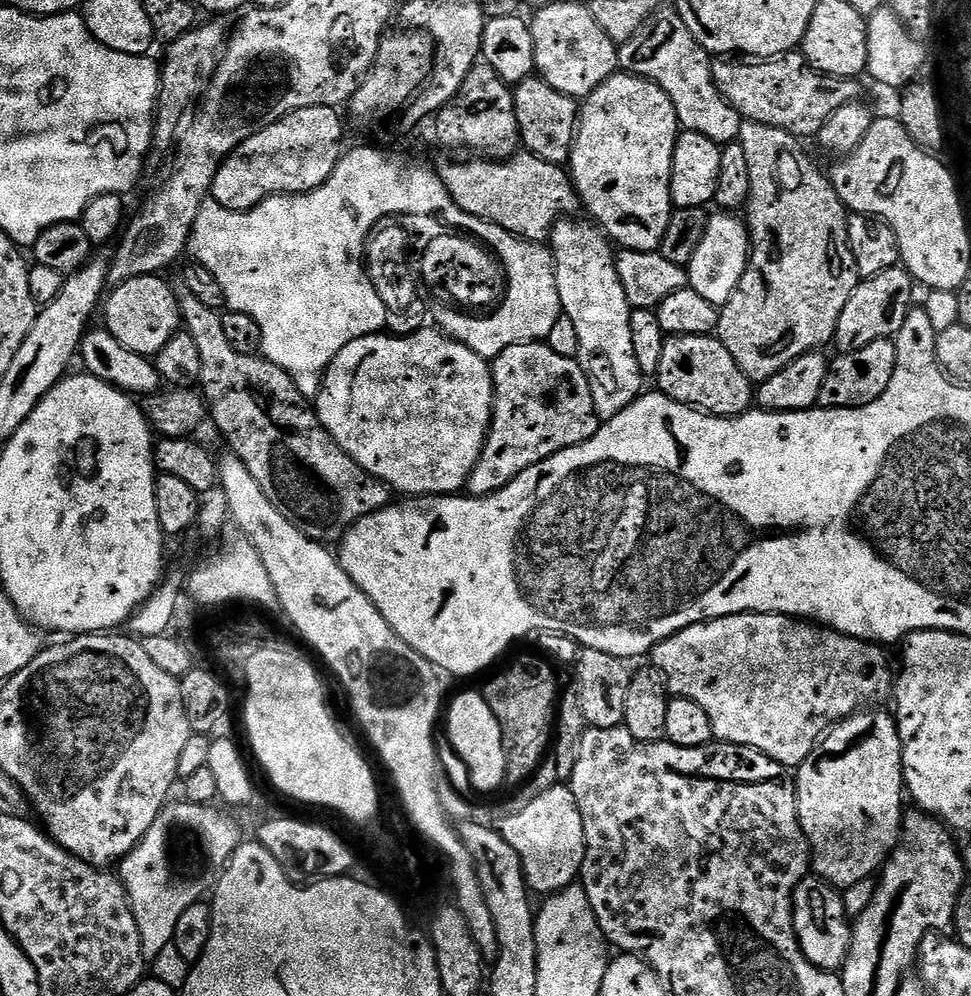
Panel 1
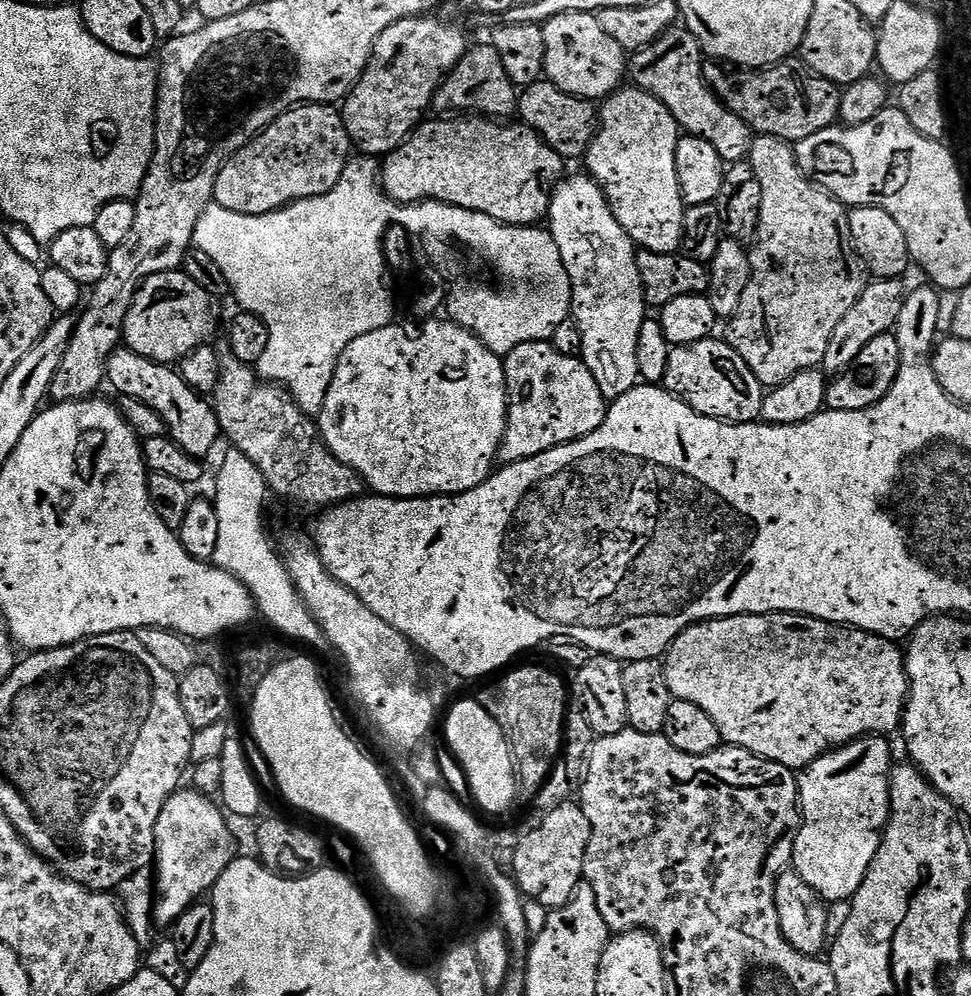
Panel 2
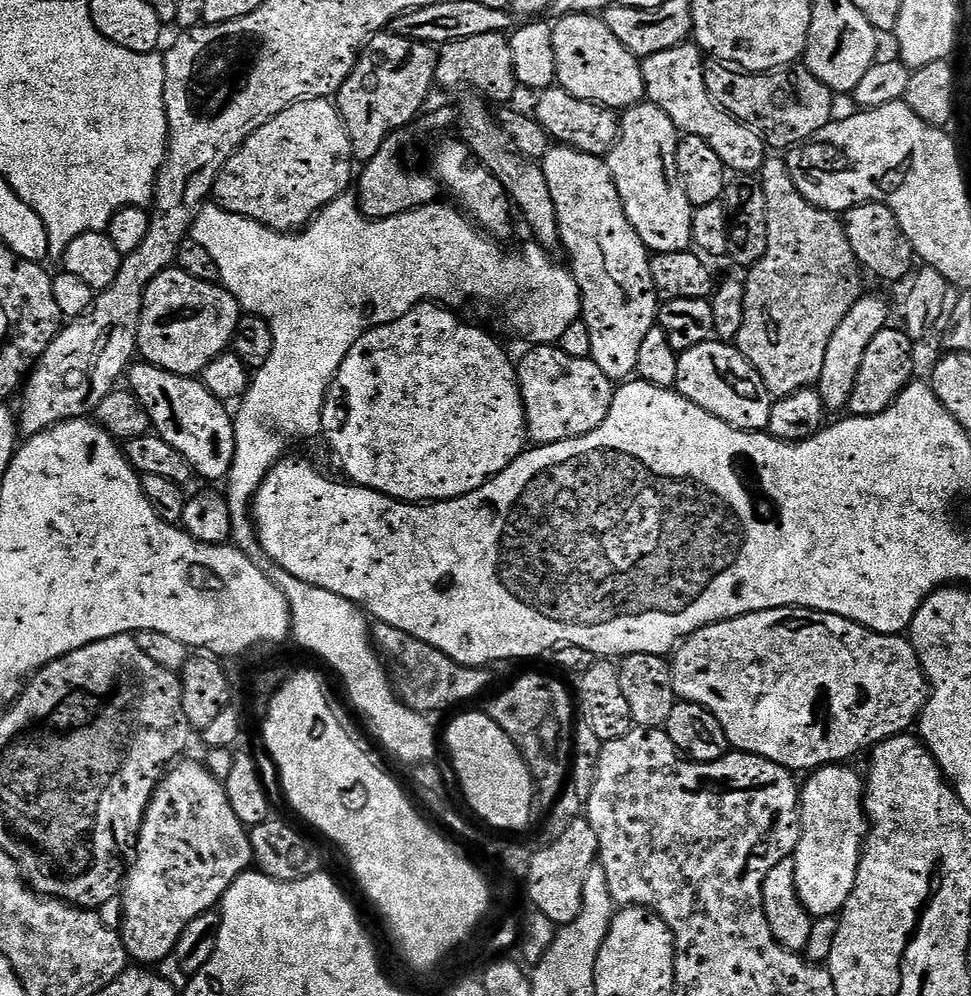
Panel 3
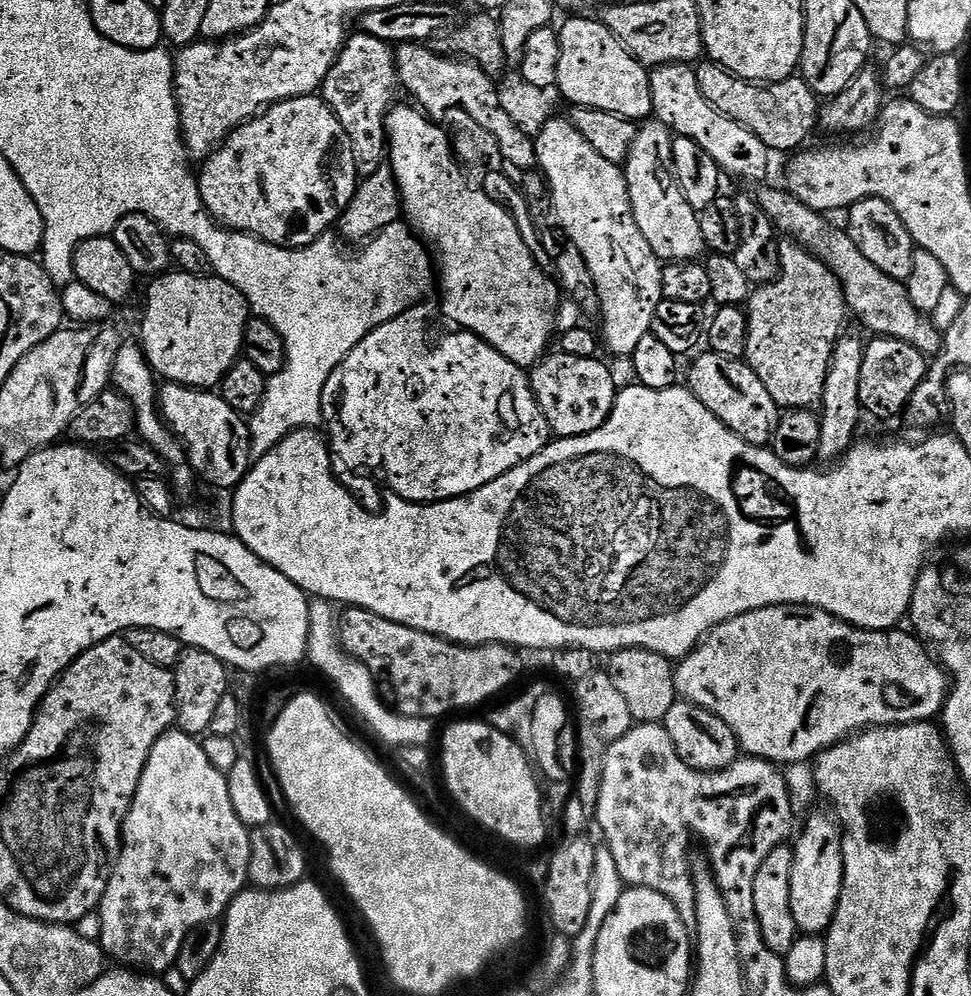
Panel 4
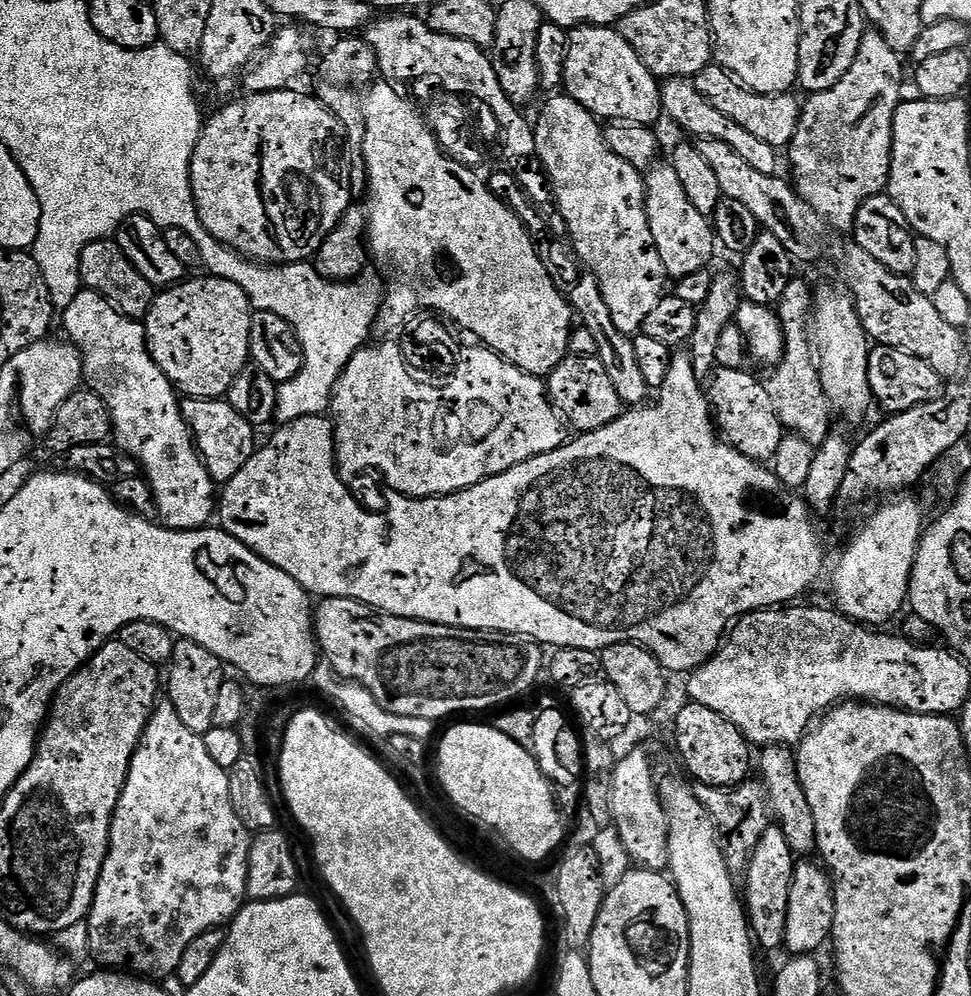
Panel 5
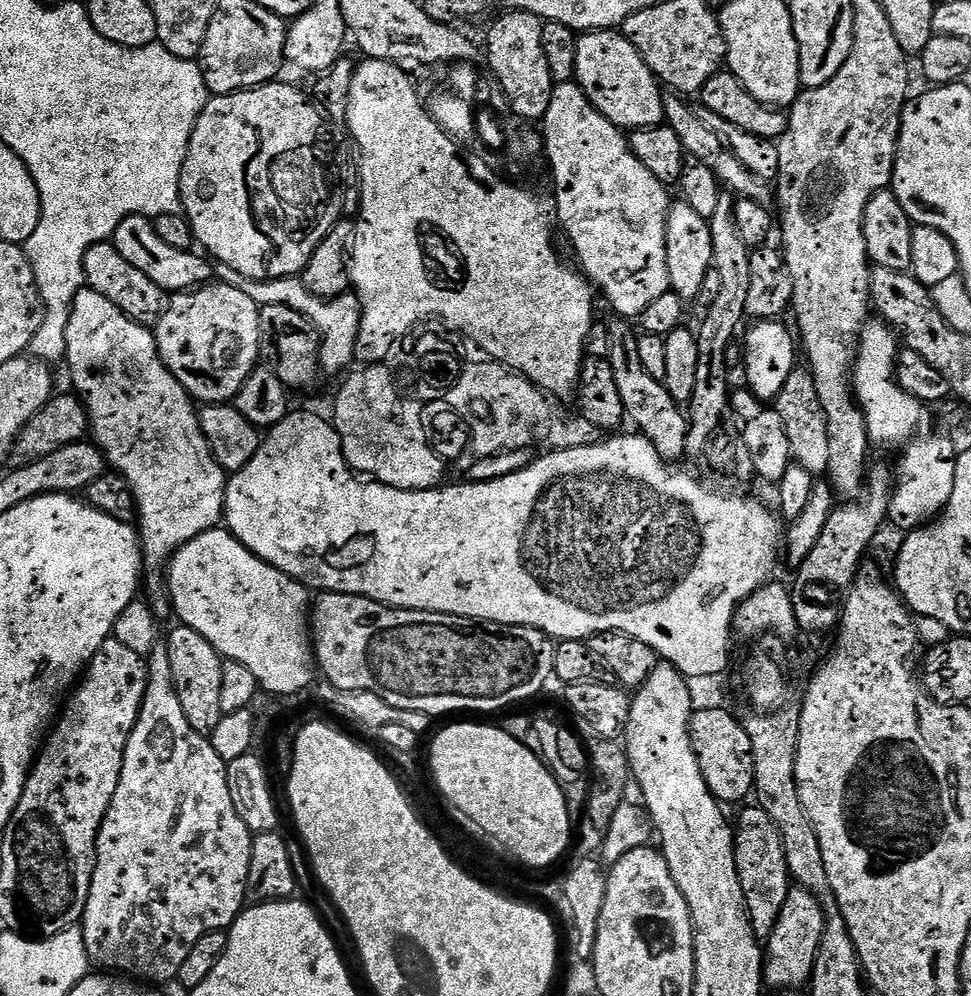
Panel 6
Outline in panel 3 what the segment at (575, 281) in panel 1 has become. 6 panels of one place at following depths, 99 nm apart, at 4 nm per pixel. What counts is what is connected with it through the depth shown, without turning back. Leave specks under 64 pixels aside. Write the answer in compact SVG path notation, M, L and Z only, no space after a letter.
M552 146L542 157L542 167L558 218L560 244L568 251L567 263L578 282L582 319L586 330L590 330L590 359L596 363L598 370L602 370L602 374L606 374L606 378L613 382L627 381L638 366L638 350L646 334L650 334L650 330L658 324L658 297L650 278L650 253L642 238L638 238L634 226L630 226L622 198L614 186L614 178L601 157L573 148Z

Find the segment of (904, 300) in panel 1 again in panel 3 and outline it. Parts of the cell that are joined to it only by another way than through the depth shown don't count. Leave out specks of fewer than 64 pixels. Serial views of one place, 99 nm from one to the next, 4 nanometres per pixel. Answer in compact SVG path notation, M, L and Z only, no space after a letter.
M861 295L854 306L850 306L850 314L842 318L838 330L830 338L830 346L826 346L826 359L822 362L822 374L818 378L815 390L822 398L825 409L829 413L847 409L850 394L854 394L854 382L858 378L858 370L862 367L862 357L866 354L866 346L883 328L889 327L888 304L880 296Z

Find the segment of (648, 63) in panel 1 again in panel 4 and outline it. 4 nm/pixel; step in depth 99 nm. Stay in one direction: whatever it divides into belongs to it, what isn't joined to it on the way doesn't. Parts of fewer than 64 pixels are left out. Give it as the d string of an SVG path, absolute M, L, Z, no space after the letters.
M663 64L660 68L651 69L648 81L650 82L652 111L655 119L667 126L669 132L698 142L698 146L702 146L702 150L706 150L706 154L710 154L710 158L714 158L714 162L718 162L721 173L728 175L729 172L730 175L737 176L740 180L767 178L770 149L764 145L762 138L758 138L758 134L750 134L750 130L746 130L746 126L726 118L718 110L714 110L714 106L710 106L710 102L706 102L706 98L702 98L702 90L698 90L698 78L693 65Z

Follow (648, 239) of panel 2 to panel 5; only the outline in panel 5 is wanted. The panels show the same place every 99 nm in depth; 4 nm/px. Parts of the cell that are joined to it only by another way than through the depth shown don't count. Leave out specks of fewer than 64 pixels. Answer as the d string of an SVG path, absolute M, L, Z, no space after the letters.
M657 162L644 176L644 209L650 222L650 234L654 234L654 246L662 257L662 266L669 277L684 280L695 272L700 272L718 252L716 231L712 229L709 217L698 214L671 162Z

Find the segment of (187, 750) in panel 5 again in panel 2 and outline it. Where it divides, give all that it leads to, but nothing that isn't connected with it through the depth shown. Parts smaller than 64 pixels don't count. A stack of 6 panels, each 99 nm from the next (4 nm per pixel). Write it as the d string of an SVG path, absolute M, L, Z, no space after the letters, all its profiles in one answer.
M177 790L158 814L154 837L155 904L152 915L157 925L171 926L187 908L207 897L222 878L226 866L237 859L237 846L215 799L195 790Z

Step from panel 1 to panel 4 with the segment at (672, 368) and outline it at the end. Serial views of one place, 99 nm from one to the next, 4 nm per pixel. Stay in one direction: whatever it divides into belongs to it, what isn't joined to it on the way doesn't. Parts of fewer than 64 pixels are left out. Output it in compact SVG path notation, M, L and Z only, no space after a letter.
M707 350L701 351L696 361L688 368L688 391L710 410L738 438L751 444L771 445L772 435L778 426L782 409L776 405L774 398L766 386L762 386L762 378L754 374L754 370L744 360L722 358L722 354L714 354Z

